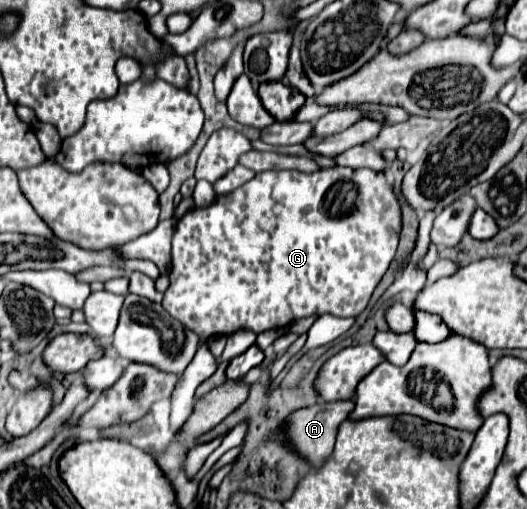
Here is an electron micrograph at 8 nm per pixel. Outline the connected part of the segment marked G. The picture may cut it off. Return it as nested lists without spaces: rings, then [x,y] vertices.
[[[333,166],[333,168],[319,168],[317,172],[299,172],[299,170],[267,170],[255,174],[253,180],[231,192],[229,196],[219,196],[211,206],[207,208],[193,208],[189,210],[175,226],[173,234],[173,248],[171,248],[171,286],[167,288],[163,296],[163,308],[179,320],[185,328],[195,332],[201,340],[207,340],[215,334],[219,336],[229,336],[237,330],[253,330],[255,334],[273,330],[273,328],[283,328],[289,326],[291,322],[305,318],[305,316],[357,316],[361,314],[369,298],[387,272],[391,260],[397,254],[399,246],[399,234],[401,234],[401,200],[395,194],[393,186],[389,186],[387,178],[383,172],[371,170],[371,168],[343,168],[343,166]]]

